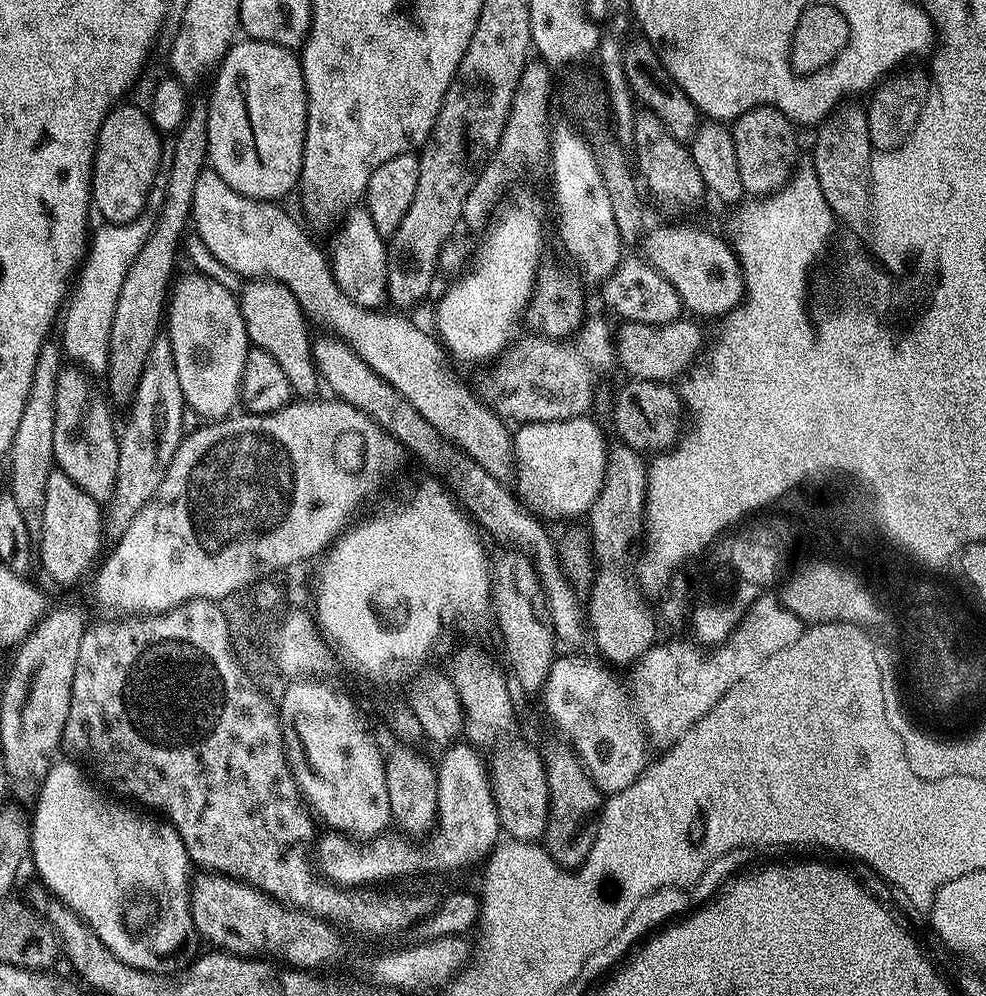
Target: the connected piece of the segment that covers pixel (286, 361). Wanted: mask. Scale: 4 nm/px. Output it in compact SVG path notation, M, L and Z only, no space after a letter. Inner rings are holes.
M254 278L241 287L238 299L249 343L266 350L278 362L290 382L293 395L299 399L315 397L320 379L312 358L312 340L306 328L308 320L293 292L274 280Z

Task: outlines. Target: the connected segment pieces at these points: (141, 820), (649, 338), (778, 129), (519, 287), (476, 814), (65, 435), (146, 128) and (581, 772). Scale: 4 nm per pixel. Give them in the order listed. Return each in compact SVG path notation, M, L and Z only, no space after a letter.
M53 763L35 793L36 813L30 816L30 864L36 867L41 882L56 895L53 897L75 912L114 958L143 972L171 974L177 971L176 955L183 950L188 935L194 932L188 876L190 861L178 830L159 815L129 806L111 795L103 796L84 777L85 769L79 763L67 763Z
M681 318L669 324L621 323L616 342L619 367L624 367L629 377L638 380L672 382L683 377L697 363L706 344L703 330L695 323L699 324L692 318Z
M764 105L740 115L733 121L731 130L745 193L761 196L776 192L795 171L798 162L795 125L776 107Z
M536 198L511 200L495 213L494 219L483 233L484 241L476 248L476 257L473 260L471 257L466 270L453 279L457 280L441 294L440 301L436 304L434 332L455 363L457 360L460 364L487 365L495 361L496 357L513 343L517 335L516 323L519 320L521 323L528 300L532 297L532 289L536 286L536 271L540 268L540 255L544 252L544 210Z
M457 742L443 749L444 757L438 760L438 810L436 827L419 848L419 843L403 835L381 834L371 837L365 848L355 848L355 843L336 834L328 834L321 846L324 855L325 881L336 886L355 888L372 886L375 880L388 880L391 876L412 876L415 872L452 872L464 868L475 860L483 861L501 839L502 831L492 781L486 775L485 761L468 756L463 743Z
M61 367L54 394L54 464L90 498L107 502L118 474L118 424L112 421L113 409L105 393L96 389L95 379L83 368L71 367Z
M121 103L113 107L102 122L96 135L96 157L92 159L92 204L100 211L100 220L109 224L129 224L138 219L148 206L148 191L154 182L154 174L162 162L160 156L161 133L147 111L135 108L132 104Z
M567 743L552 744L543 749L542 757L549 787L549 816L542 837L543 847L559 868L580 868L596 841L596 827L600 824L600 812L604 809L605 793L588 777L584 764Z

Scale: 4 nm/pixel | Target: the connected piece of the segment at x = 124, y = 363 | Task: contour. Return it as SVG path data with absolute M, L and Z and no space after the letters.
M193 99L189 103L185 118L174 133L174 139L176 145L172 148L172 157L167 161L170 166L170 178L166 186L166 198L156 216L154 230L150 230L146 242L142 242L142 250L138 250L138 258L134 258L134 262L130 262L126 270L122 291L118 294L118 306L114 310L106 373L106 392L113 405L127 405L131 401L138 386L138 378L142 374L142 366L146 366L146 354L150 354L154 338L162 332L170 283L173 279L172 270L176 266L176 248L178 252L190 224L194 182L198 182L198 174L205 171L208 159L207 99Z

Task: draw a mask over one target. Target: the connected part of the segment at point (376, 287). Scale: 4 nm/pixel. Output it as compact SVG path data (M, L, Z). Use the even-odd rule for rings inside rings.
M364 206L353 207L339 224L340 229L332 236L332 252L330 248L330 263L334 278L346 294L346 298L358 302L358 306L363 308L379 309L385 303L388 294L386 282L388 249L385 237L380 236L378 230L374 230L372 216Z

